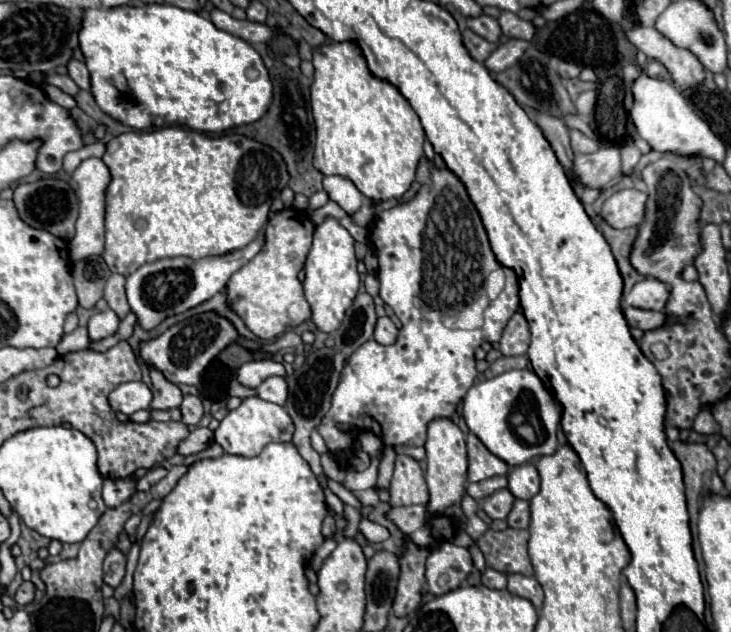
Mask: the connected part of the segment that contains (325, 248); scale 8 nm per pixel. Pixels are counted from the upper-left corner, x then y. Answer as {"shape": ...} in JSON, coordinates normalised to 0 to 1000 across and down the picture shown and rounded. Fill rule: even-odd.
{"shape":[[[445,345],[436,358],[431,358],[428,389],[417,415],[417,446],[415,462],[428,491],[428,509],[442,525],[456,525],[464,519],[472,491],[480,484],[491,462],[491,430],[486,408],[486,380],[480,370],[464,354],[461,345]]]}

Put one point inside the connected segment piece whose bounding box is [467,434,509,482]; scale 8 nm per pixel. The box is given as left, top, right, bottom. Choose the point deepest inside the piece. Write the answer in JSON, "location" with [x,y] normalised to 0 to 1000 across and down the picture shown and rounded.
{"location":[659,734]}

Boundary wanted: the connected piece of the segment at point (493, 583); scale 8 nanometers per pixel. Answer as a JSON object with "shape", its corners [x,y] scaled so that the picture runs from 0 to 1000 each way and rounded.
{"shape":[[[666,899],[658,911],[658,921],[666,927],[666,930],[680,930],[680,934],[691,934],[694,930],[694,911],[674,902],[674,899]]]}

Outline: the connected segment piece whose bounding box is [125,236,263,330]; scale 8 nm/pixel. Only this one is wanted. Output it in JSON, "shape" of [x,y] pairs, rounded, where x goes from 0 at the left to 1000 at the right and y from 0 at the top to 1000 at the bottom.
{"shape":[[[354,373],[341,389],[302,405],[283,405],[275,411],[228,408],[228,411],[212,411],[212,415],[196,418],[190,427],[174,437],[174,449],[171,449],[174,478],[179,484],[179,494],[187,500],[187,513],[196,522],[209,522],[226,503],[250,497],[289,475],[297,462],[308,459],[313,437],[324,430],[330,421],[335,421],[357,396],[357,389],[360,389],[360,377]]]}

